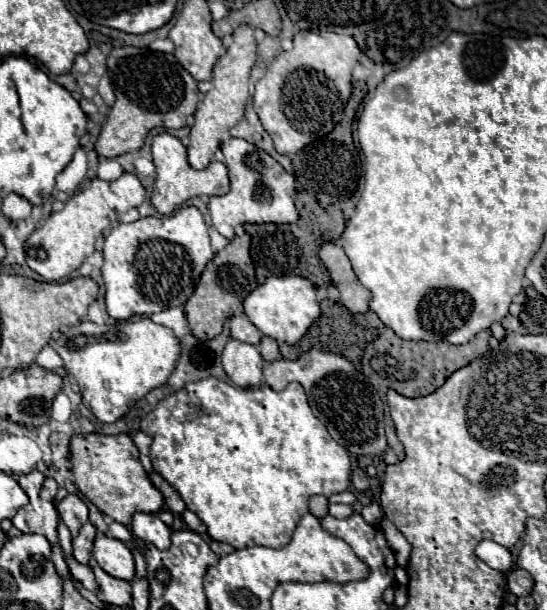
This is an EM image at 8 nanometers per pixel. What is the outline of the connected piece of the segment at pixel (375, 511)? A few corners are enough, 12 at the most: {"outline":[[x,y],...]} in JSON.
{"outline":[[373,502],[361,510],[367,524],[379,526],[383,512]]}

